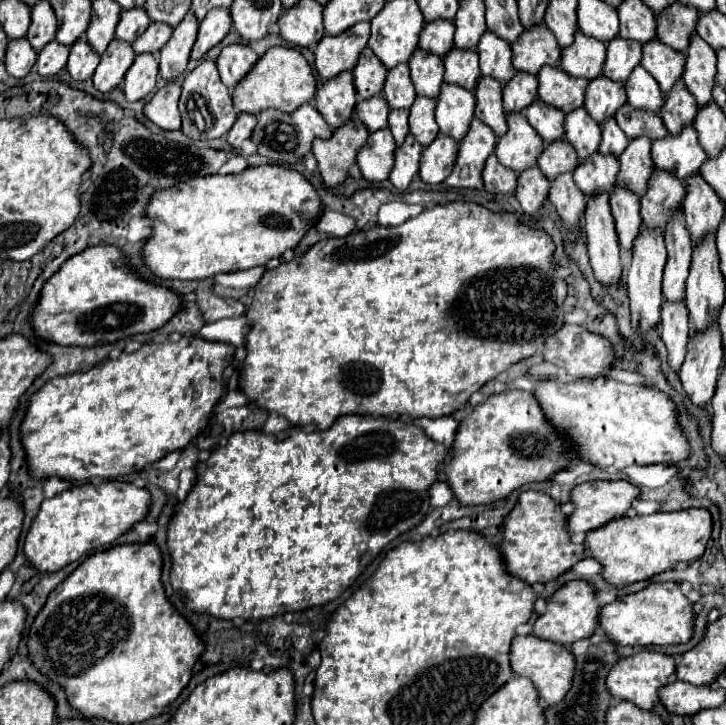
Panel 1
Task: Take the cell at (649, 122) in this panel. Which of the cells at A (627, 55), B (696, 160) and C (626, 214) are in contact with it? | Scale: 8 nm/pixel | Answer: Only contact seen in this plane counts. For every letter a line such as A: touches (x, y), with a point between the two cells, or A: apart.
A: apart
B: touches (662, 137)
C: apart

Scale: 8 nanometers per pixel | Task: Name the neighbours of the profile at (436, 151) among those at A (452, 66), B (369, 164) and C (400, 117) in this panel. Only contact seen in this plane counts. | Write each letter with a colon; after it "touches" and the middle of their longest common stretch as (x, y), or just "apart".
A: apart
B: apart
C: apart

